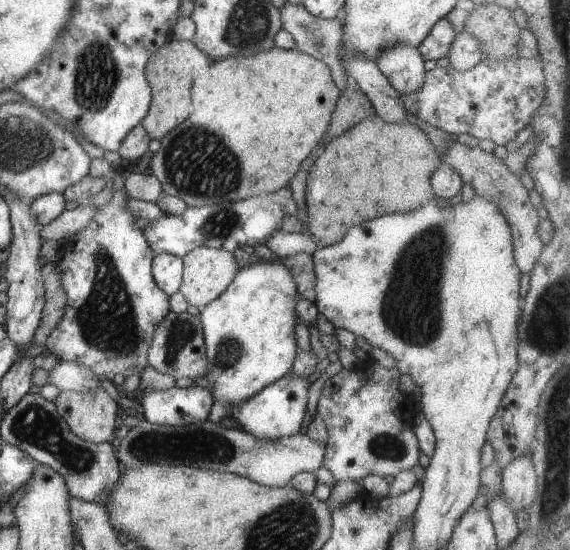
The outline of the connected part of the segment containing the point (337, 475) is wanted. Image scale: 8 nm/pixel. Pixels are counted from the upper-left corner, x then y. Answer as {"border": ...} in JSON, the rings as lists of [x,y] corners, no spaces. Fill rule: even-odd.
{"border":[[[371,360],[350,370],[342,368],[322,382],[324,387],[318,399],[317,413],[324,419],[328,431],[323,466],[330,471],[334,481],[360,482],[360,479],[372,474],[395,477],[418,465],[420,448],[412,424],[412,405],[408,405],[406,396],[398,388],[400,376],[398,368],[388,369]]]}

